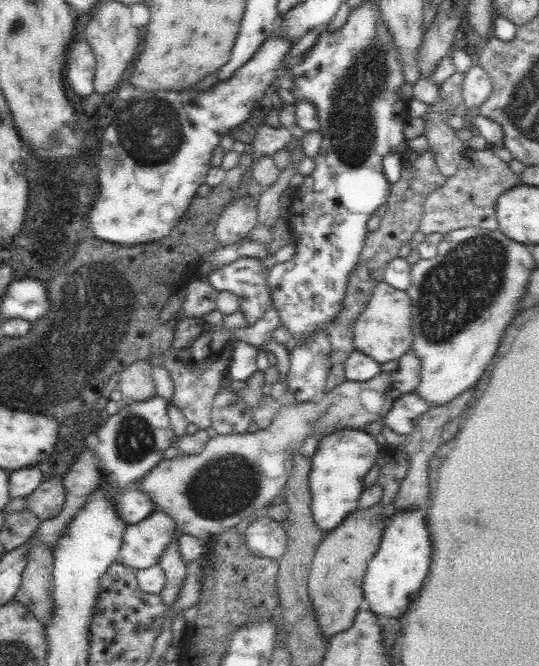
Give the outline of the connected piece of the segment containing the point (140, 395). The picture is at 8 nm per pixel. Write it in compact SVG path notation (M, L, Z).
M143 360L130 364L120 372L117 391L120 393L121 403L142 401L157 394L151 368L149 360Z

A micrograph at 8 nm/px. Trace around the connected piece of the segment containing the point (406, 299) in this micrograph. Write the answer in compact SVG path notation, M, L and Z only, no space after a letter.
M385 281L380 282L373 291L368 305L362 309L354 323L354 348L364 352L380 365L400 359L412 348L414 336L410 330L412 321L412 302L408 293L393 288Z

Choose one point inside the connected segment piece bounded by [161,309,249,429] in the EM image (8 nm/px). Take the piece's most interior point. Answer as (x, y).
(196, 371)

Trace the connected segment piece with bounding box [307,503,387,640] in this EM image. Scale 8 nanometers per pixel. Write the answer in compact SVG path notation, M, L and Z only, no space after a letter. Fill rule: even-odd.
M382 505L362 508L350 513L336 528L325 533L312 561L308 575L308 590L313 602L315 617L327 640L355 622L358 608L364 597L363 578L368 562L378 550L387 518Z

